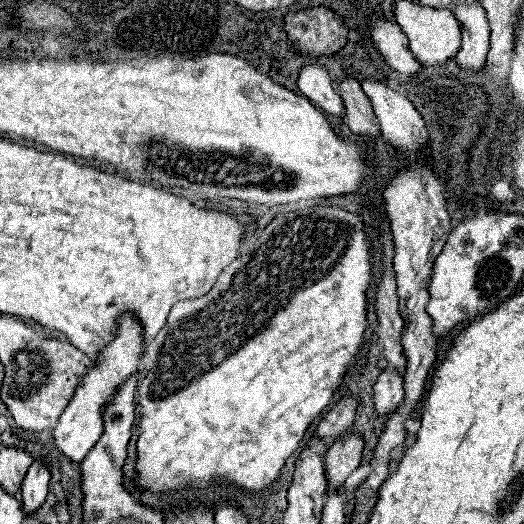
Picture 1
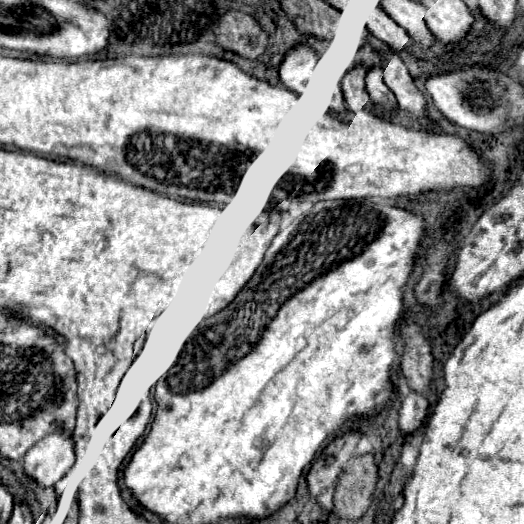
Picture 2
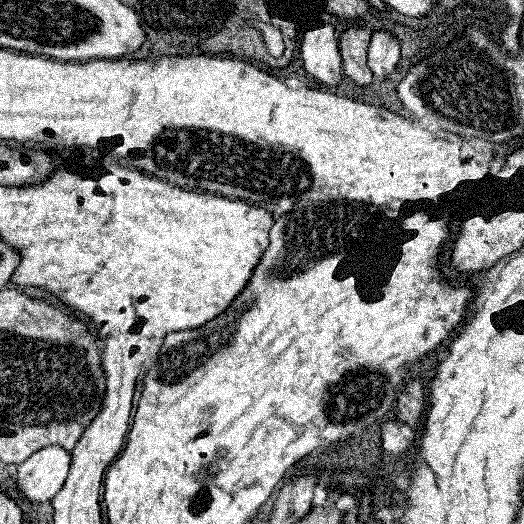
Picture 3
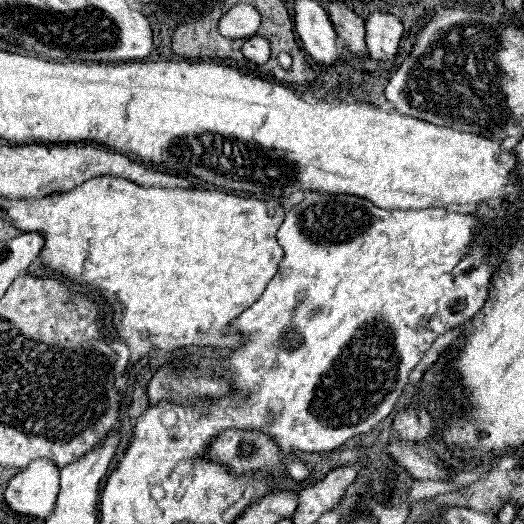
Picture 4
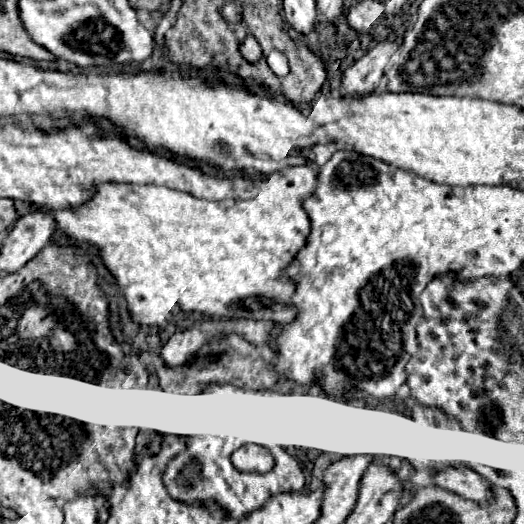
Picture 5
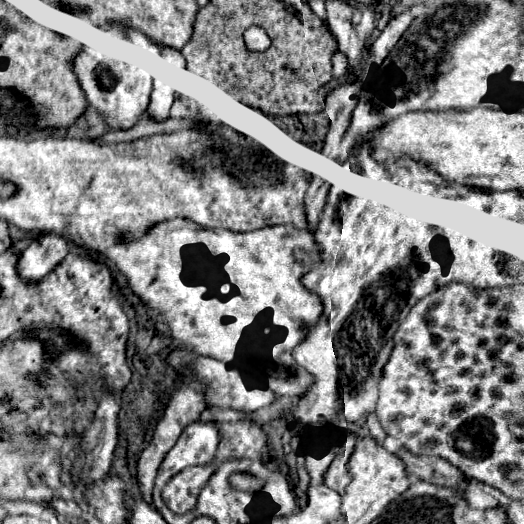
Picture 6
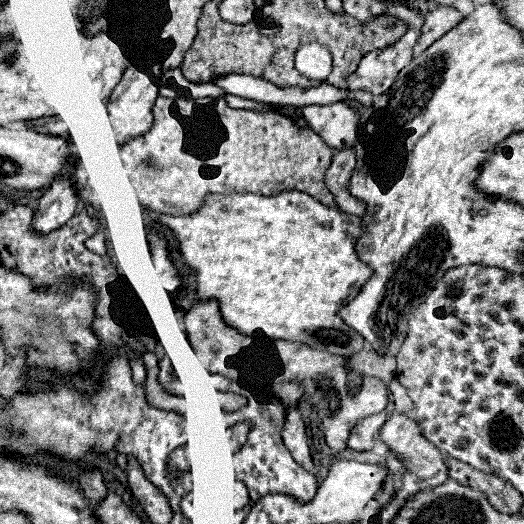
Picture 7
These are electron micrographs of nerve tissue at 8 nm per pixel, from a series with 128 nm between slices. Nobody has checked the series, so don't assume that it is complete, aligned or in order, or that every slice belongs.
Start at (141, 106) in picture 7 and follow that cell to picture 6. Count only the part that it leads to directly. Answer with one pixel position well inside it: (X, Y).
(118, 81)

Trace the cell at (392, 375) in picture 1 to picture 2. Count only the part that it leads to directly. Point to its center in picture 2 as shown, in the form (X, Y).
(411, 418)

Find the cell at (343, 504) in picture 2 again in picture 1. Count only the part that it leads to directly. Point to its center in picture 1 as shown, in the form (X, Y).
(345, 456)

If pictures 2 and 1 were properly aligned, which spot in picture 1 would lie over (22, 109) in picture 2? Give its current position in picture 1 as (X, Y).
(40, 106)

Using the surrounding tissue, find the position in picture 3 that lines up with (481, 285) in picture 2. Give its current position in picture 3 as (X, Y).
(464, 289)

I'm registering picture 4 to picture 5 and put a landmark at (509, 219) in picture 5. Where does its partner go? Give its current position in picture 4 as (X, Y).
(498, 241)

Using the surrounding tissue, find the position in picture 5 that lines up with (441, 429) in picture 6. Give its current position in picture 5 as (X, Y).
(460, 405)

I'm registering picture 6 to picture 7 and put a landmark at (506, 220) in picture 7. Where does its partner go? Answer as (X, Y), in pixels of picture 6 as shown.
(503, 199)

